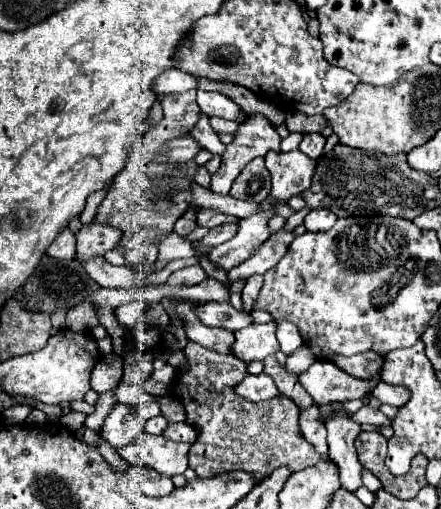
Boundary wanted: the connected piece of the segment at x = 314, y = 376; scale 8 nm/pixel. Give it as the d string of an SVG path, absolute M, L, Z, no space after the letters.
M315 360L315 364L299 376L299 382L311 394L315 404L321 406L329 402L345 402L349 398L367 398L369 390L381 382L381 372L369 380L361 380L349 376L331 362Z

